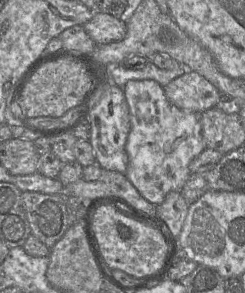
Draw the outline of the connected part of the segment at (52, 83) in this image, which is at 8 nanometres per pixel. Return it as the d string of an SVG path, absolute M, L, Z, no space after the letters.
M59 59L42 65L31 77L21 93L19 108L27 122L31 118L60 117L77 107L90 88L92 78L83 63L73 59Z

